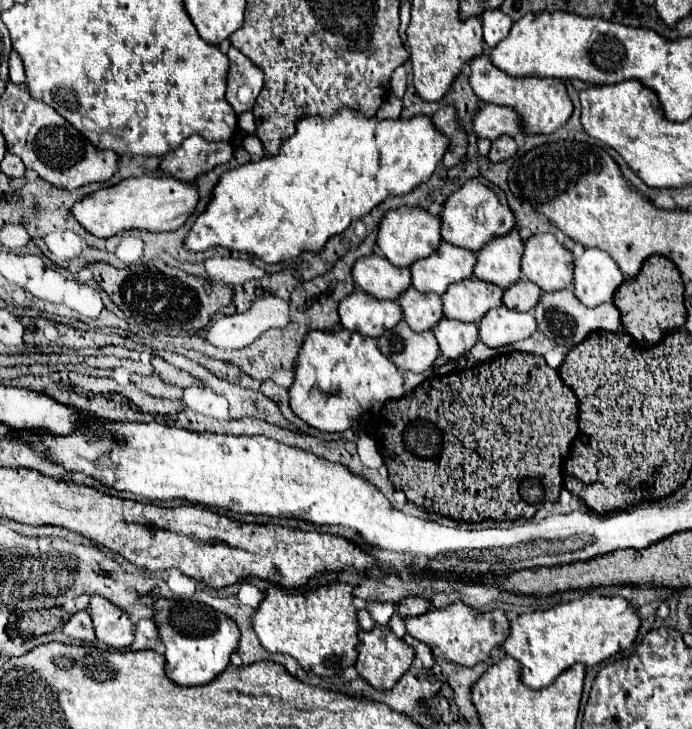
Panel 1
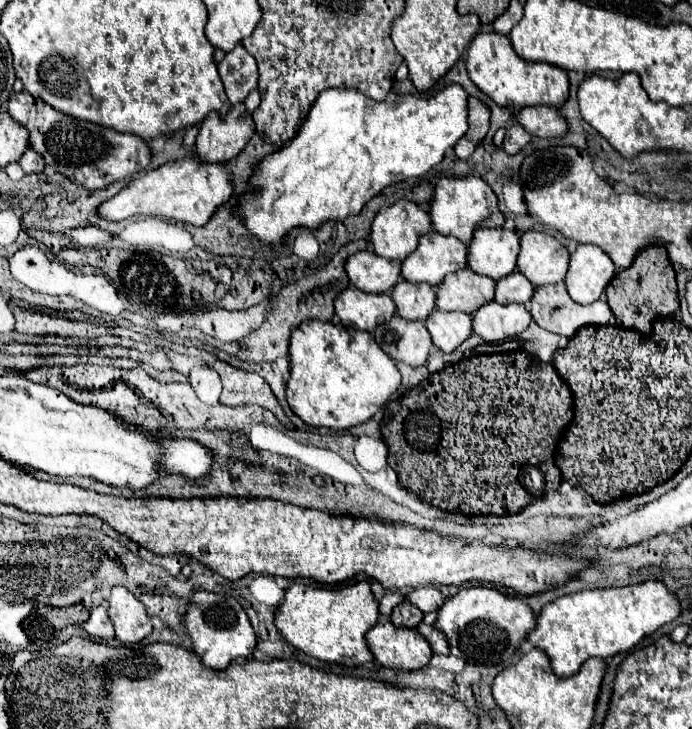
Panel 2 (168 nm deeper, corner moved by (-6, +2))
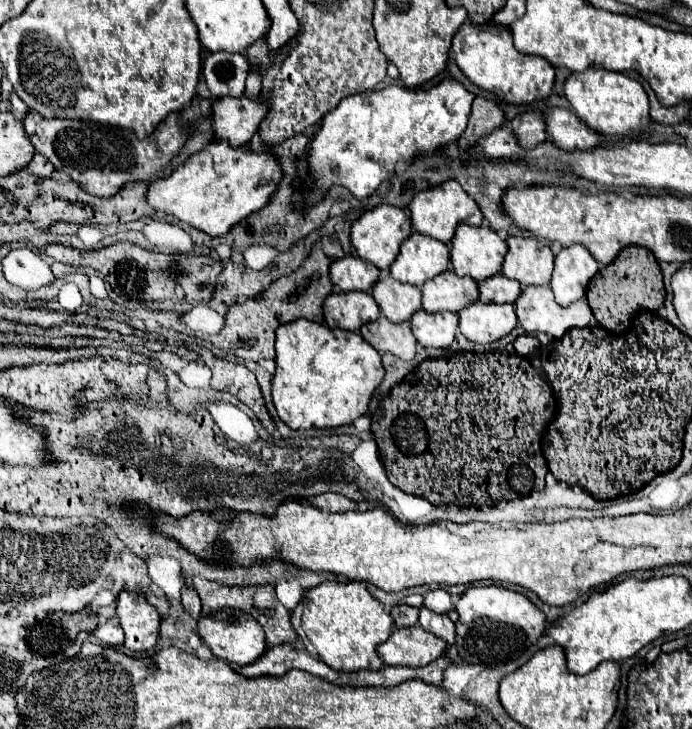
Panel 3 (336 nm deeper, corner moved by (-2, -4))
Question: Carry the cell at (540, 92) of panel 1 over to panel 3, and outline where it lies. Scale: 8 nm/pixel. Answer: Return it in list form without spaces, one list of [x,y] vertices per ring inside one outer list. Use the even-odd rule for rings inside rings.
[[[465,22],[453,36],[451,50],[461,72],[479,88],[497,94],[505,102],[529,104],[541,98],[547,98],[553,88],[555,70],[543,58],[521,54],[513,46],[513,36],[509,26],[497,26],[495,22],[485,22],[481,26]]]

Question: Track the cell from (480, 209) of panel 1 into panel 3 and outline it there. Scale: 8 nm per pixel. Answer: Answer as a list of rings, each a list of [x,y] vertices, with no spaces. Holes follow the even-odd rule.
[[[447,180],[439,186],[431,186],[427,190],[421,190],[413,196],[413,200],[407,206],[409,216],[411,216],[411,226],[415,232],[431,236],[435,240],[441,240],[445,244],[451,242],[455,228],[459,224],[471,224],[471,226],[479,226],[483,222],[483,214],[479,210],[479,206],[475,204],[475,200],[459,186],[459,182],[455,180]]]

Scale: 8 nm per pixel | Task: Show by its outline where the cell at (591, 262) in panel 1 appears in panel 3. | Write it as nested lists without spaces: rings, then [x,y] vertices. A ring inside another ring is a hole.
[[[581,244],[561,248],[555,256],[555,268],[551,276],[551,290],[559,306],[569,306],[577,298],[585,296],[585,288],[599,272],[597,260]]]

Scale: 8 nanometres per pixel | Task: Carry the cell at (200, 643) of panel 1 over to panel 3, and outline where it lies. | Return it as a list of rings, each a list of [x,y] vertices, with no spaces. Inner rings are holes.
[[[225,608],[225,610],[217,610],[217,612],[207,614],[207,618],[201,616],[199,634],[201,634],[203,642],[213,650],[215,658],[221,658],[221,660],[227,660],[227,662],[239,664],[239,666],[253,664],[267,650],[265,632],[261,630],[261,624],[253,616],[249,616],[241,610]]]

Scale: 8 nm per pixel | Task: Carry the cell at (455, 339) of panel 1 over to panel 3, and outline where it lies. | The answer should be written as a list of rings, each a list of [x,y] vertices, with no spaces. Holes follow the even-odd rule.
[[[417,310],[411,316],[411,330],[421,346],[427,348],[447,348],[457,332],[457,314],[455,312],[435,312]]]

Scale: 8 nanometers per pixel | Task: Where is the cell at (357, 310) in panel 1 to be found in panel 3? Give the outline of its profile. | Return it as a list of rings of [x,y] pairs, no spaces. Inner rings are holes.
[[[333,292],[323,302],[329,328],[359,330],[365,322],[379,318],[379,306],[367,292]]]

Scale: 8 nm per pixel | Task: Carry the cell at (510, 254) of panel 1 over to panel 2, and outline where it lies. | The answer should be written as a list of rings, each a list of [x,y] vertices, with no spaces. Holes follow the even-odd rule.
[[[479,228],[469,244],[469,268],[481,276],[501,280],[517,266],[517,232],[505,228]]]

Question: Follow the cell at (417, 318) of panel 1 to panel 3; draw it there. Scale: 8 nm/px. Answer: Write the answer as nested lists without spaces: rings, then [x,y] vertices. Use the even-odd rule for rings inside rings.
[[[383,272],[373,284],[371,296],[375,298],[381,314],[391,322],[407,322],[413,312],[421,310],[421,290],[393,280],[387,272]]]

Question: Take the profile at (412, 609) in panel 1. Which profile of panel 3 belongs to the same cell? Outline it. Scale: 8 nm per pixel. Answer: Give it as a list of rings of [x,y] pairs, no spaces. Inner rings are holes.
[[[397,604],[391,608],[391,616],[395,618],[395,624],[399,628],[403,626],[415,626],[417,618],[419,618],[419,608],[407,606],[407,604]]]

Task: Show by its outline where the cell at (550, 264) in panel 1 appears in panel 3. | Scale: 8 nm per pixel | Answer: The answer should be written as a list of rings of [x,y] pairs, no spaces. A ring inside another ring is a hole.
[[[509,236],[507,246],[509,250],[505,254],[501,274],[521,282],[521,286],[545,286],[549,282],[553,272],[553,252],[545,242],[537,238],[527,238],[527,236]]]

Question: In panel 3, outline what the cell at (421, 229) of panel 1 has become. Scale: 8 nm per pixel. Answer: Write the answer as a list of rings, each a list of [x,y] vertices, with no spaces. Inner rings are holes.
[[[377,204],[373,210],[367,210],[365,214],[361,214],[353,222],[351,244],[353,244],[353,248],[355,248],[355,252],[361,260],[371,262],[379,270],[385,270],[397,258],[399,246],[409,234],[411,234],[411,220],[401,208],[395,208],[395,206],[389,206],[389,204]]]

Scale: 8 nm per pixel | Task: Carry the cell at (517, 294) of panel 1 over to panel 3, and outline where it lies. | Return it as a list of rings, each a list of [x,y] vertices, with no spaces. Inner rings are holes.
[[[495,274],[483,282],[477,284],[479,286],[479,300],[487,302],[487,304],[513,304],[521,292],[521,284],[517,280],[505,278],[503,274]]]

